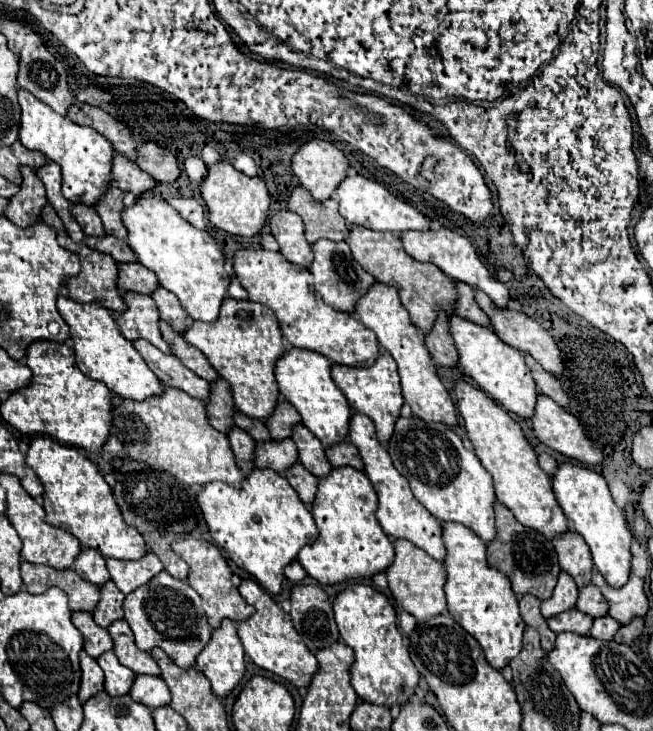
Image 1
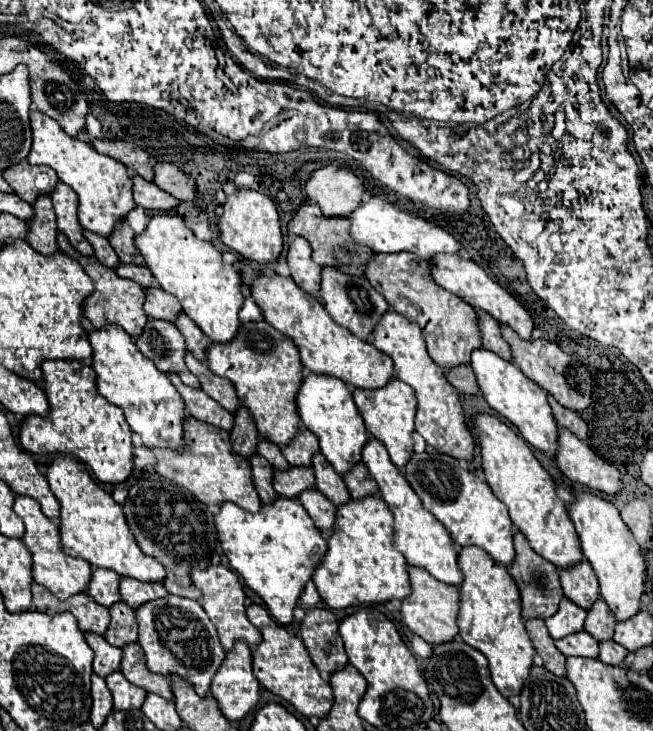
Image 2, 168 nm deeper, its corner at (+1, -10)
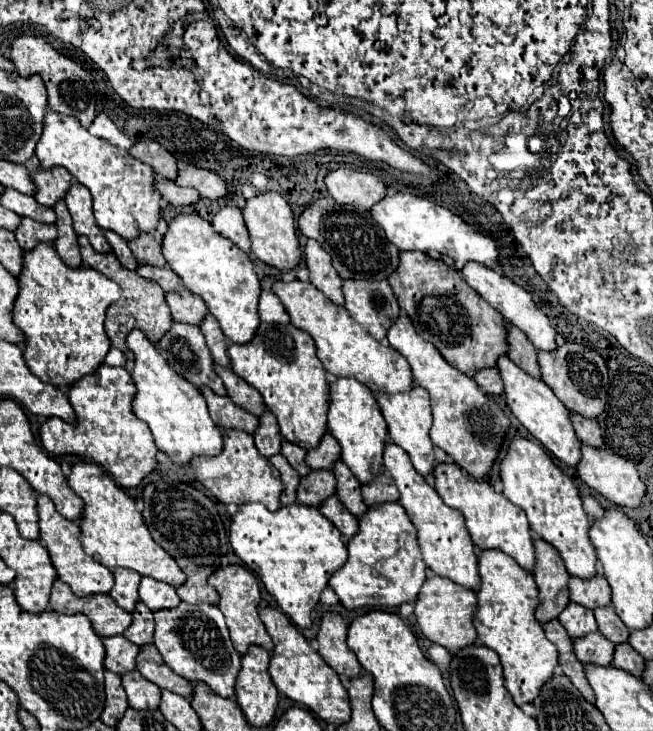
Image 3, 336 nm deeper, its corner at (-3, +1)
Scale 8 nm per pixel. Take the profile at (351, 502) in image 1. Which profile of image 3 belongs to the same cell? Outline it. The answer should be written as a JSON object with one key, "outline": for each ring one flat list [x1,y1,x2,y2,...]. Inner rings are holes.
{"outline":[[384,503,370,507,360,517,360,531,348,543,348,561,332,575,330,587,348,611,362,607,390,609,416,601,426,581,426,569,416,545,416,527,404,507,400,503]]}

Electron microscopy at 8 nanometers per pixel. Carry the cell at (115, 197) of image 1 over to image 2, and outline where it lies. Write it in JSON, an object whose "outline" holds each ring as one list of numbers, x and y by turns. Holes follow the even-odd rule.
{"outline":[[126,220,116,222,116,228,108,236,108,240,110,240,110,246,116,250,120,262,124,262,124,264,144,264,144,258,140,256,140,252,134,246,134,232,128,226]]}

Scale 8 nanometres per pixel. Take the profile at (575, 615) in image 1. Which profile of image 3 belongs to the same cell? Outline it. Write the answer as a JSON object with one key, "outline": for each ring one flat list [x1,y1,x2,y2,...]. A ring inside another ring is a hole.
{"outline":[[598,631,588,633,588,637,580,637,574,641,574,651,576,657,584,665,612,665,612,655,614,655,612,641,602,637]]}

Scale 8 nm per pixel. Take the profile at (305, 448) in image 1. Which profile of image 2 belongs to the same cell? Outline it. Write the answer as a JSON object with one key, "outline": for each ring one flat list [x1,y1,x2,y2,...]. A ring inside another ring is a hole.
{"outline":[[320,452,312,456,312,468,316,476,316,490,320,490,332,504,344,504,344,500,350,498,340,474,328,464,328,460,324,460,324,456,320,456]]}

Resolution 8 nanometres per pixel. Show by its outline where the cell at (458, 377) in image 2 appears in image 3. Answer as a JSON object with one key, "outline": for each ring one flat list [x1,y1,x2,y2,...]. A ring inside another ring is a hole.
{"outline":[[482,369,482,371,476,371,474,379,480,385,480,389,484,393,488,393,488,395,502,395,504,393,504,383,502,383,502,377,500,377,500,371,498,369]]}

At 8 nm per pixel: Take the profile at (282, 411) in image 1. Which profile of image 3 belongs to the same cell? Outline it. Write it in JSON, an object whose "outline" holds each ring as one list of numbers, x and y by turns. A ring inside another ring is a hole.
{"outline":[[326,433,320,441,320,445,312,451,308,451,306,455,306,463,312,467,312,469,328,469,332,471,334,463,340,459,340,445,336,443,336,439]]}

